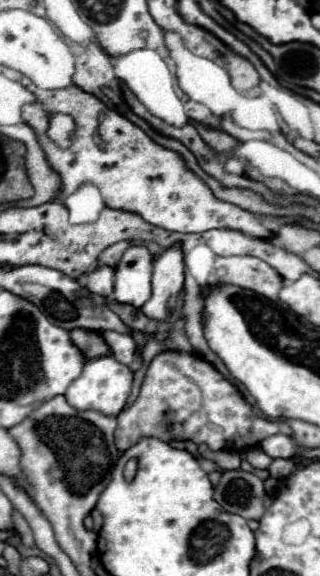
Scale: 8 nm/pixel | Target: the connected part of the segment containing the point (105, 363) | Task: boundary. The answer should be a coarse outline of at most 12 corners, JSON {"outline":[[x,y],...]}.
{"outline":[[112,355],[86,361],[64,397],[78,411],[124,409],[134,371]]}

